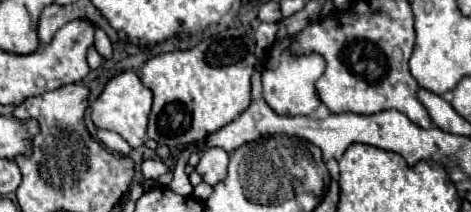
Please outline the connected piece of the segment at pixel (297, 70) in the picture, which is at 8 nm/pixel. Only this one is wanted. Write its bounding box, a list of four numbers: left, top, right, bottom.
[263,39,325,115]

